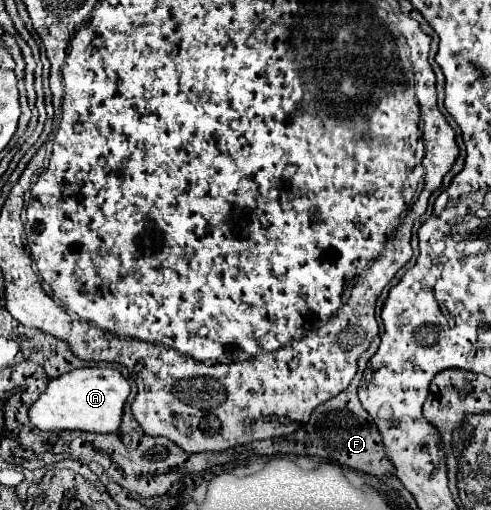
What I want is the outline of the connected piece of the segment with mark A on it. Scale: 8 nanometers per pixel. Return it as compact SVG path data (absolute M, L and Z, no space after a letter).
M80 367L48 381L46 391L28 409L30 421L42 431L80 429L90 433L114 433L122 421L124 401L130 385L112 367Z

